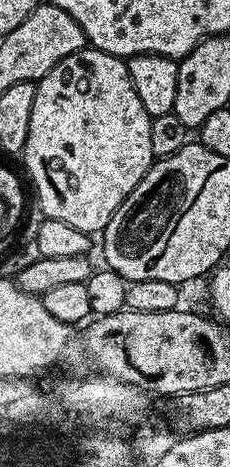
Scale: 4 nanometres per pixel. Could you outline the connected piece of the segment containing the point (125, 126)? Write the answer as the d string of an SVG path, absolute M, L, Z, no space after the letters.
M87 48L64 56L52 72L38 79L36 100L32 100L32 120L28 124L28 140L24 151L26 170L38 193L38 206L45 217L64 220L72 228L91 236L105 230L108 220L120 204L140 184L140 180L156 159L152 152L150 117L132 88L125 61L103 50Z

